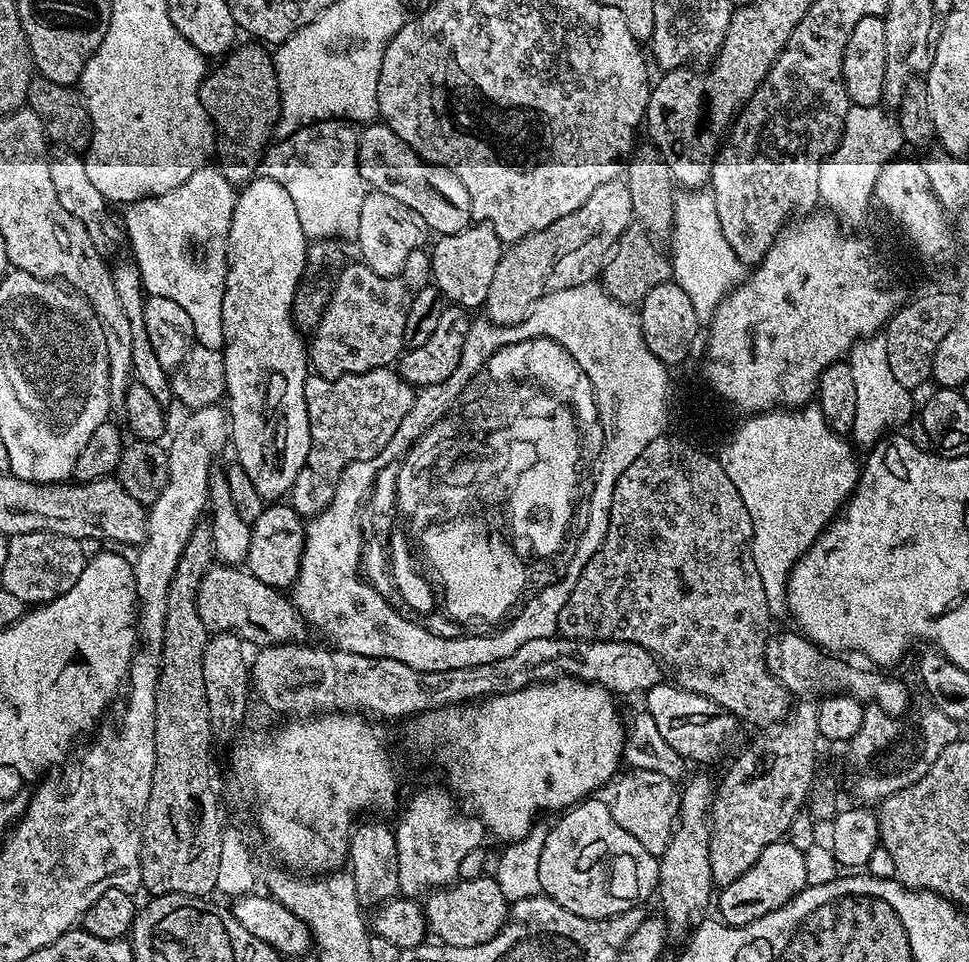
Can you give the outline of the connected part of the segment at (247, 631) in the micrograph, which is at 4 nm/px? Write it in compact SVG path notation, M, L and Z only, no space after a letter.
M213 563L200 579L196 609L209 633L232 632L249 645L266 648L305 639L306 621L291 599L283 591L266 586L266 582L258 582L252 572L240 566Z

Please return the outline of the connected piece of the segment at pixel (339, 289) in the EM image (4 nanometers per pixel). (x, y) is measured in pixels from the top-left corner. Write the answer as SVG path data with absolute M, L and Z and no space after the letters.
M424 248L414 250L397 276L379 276L362 262L345 263L320 323L310 336L310 368L327 380L362 374L395 365L405 351L406 314L418 290L429 287L432 258Z

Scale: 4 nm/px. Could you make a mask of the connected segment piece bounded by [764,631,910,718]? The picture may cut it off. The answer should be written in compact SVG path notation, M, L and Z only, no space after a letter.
M793 632L771 635L766 647L764 647L765 668L776 680L782 682L793 695L814 696L816 693L820 694L819 696L827 696L845 692L866 704L876 700L877 709L890 716L898 718L909 711L910 692L902 681L888 678L880 673L883 671L874 668L864 670L846 664L842 661L845 659L826 653L823 649L817 648L811 640L801 633Z

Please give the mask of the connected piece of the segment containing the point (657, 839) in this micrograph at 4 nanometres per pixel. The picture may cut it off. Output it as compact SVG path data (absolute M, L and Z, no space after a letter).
M633 768L625 771L615 784L616 793L610 796L614 822L618 822L618 826L622 826L626 834L634 834L634 838L638 838L642 846L646 846L650 855L658 858L670 844L672 832L676 828L676 818L680 814L677 781L663 777L660 773Z

